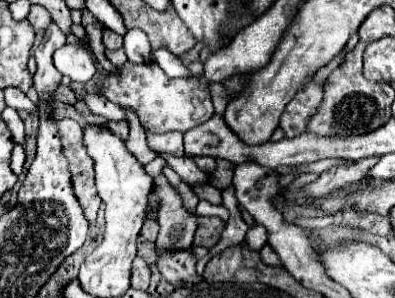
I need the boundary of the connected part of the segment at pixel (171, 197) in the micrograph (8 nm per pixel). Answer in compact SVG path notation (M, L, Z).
M160 173L154 179L156 195L160 199L160 211L158 211L158 223L160 233L156 245L162 249L188 249L194 239L196 211L184 209L180 193L168 183L166 175Z

